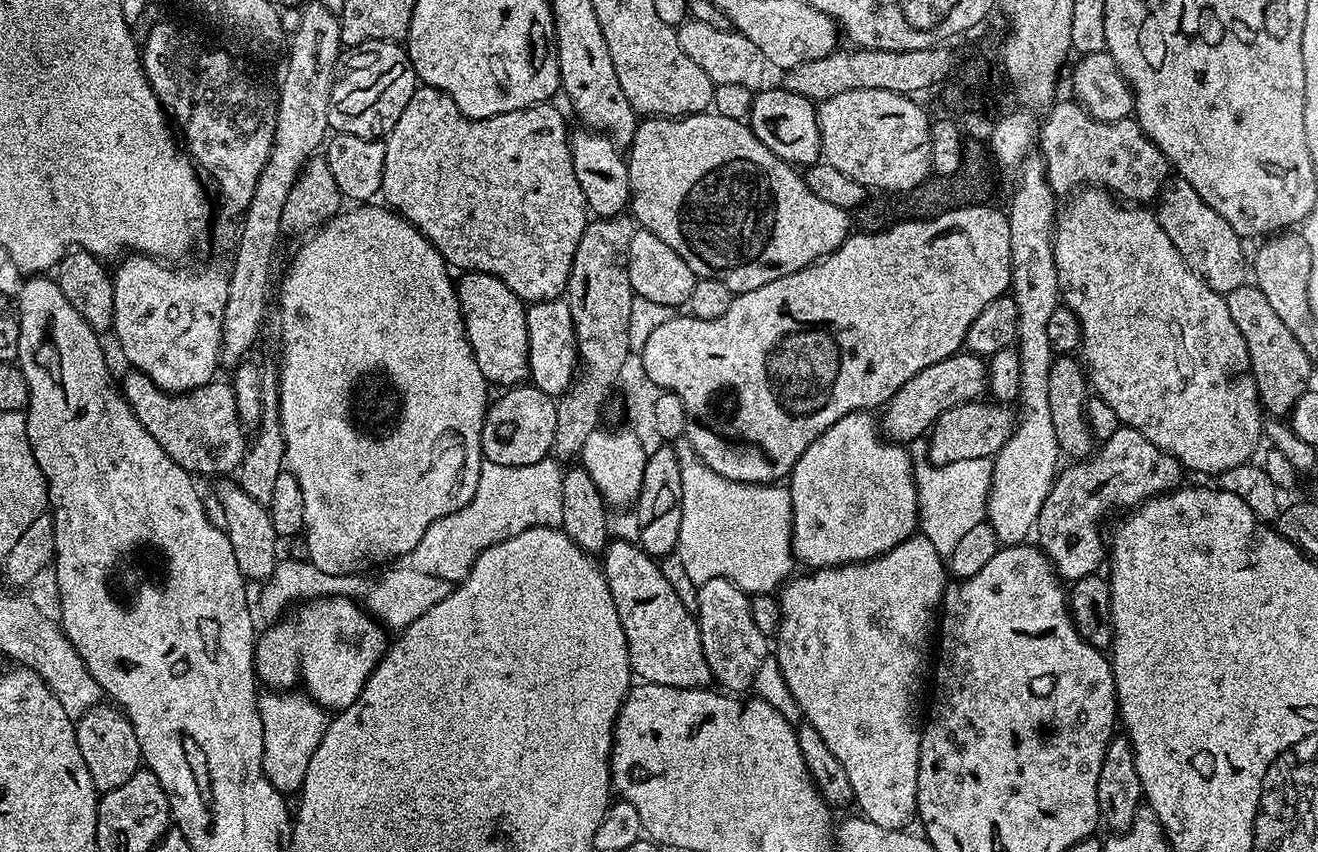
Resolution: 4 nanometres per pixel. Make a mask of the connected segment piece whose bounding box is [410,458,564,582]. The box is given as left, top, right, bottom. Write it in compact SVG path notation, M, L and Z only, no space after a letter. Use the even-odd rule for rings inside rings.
M552 458L530 462L530 466L498 466L487 462L481 463L478 490L474 490L474 498L470 498L470 502L466 502L462 510L454 510L454 514L446 514L446 518L438 518L438 522L429 526L426 534L422 534L422 542L418 542L418 546L414 546L410 554L410 567L421 574L431 574L433 578L459 582L468 577L482 550L498 542L506 542L514 538L514 534L522 534L522 530L560 528L563 477L561 465Z

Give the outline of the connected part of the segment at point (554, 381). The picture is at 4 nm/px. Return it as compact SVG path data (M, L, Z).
M567 299L538 300L526 308L528 331L528 371L531 383L546 395L559 398L567 392L578 375L576 335Z

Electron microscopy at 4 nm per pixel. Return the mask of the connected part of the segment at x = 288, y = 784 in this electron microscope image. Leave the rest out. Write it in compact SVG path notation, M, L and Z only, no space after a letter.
M276 690L271 693L272 697L269 698L268 704L266 700L266 711L263 713L264 717L264 773L266 778L273 784L278 791L285 794L299 793L304 787L304 779L306 778L306 769L310 766L310 758L314 758L314 750L318 750L318 742L322 742L322 734L326 734L328 729L328 722L330 719L329 713L321 708L311 696L305 694L300 690Z

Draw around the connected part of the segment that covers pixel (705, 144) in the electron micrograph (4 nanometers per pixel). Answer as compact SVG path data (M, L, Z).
M716 110L679 118L654 116L641 119L636 125L636 133L627 149L626 159L630 178L628 199L635 223L645 232L658 234L658 238L662 238L662 242L666 242L666 246L670 246L670 250L679 254L682 262L686 262L686 266L690 266L690 270L698 278L714 278L725 284L733 294L758 290L758 286L766 286L766 282L774 282L774 278L794 274L810 264L815 264L817 260L823 260L825 256L838 250L838 246L842 246L842 242L847 240L850 235L850 229L848 229L849 209L833 206L831 202L818 198L818 194L814 194L810 190L810 186L806 186L803 175L793 165L778 158L778 154L774 154L774 150L770 150L770 146L762 146L762 142L758 142L758 138L745 121L743 124L742 121L735 120L732 116L719 116Z

